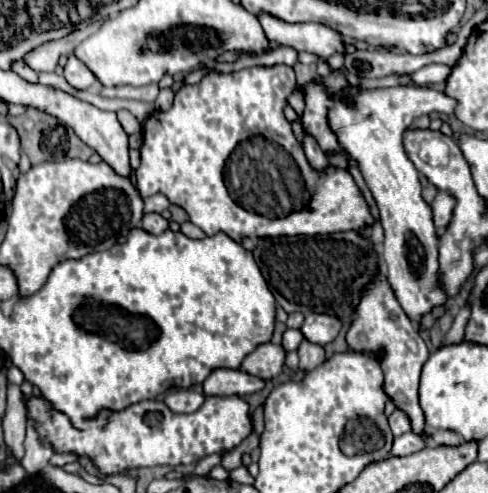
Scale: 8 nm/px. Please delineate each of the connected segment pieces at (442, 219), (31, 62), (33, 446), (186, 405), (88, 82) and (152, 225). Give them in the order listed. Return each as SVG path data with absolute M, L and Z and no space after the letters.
M439 192L437 198L431 202L431 208L433 208L433 220L437 226L437 232L443 234L443 230L447 228L447 224L451 222L451 216L453 216L455 196L451 196L449 192Z
M83 30L71 32L65 38L59 40L51 40L47 44L41 44L39 48L33 48L31 52L27 52L27 56L23 56L23 62L27 66L31 66L35 72L53 72L57 66L57 60L61 54L71 56L73 48L85 38L87 34Z
M29 420L27 424L27 434L25 434L25 470L31 474L39 474L51 460L53 450L45 448L39 442L39 434L33 426L33 422Z
M171 388L165 396L165 404L171 408L171 412L195 412L203 400L205 396L193 388Z
M71 56L67 60L67 64L65 64L63 70L65 70L63 72L65 80L73 88L77 88L77 90L87 90L87 88L91 88L97 82L95 76L91 76L91 70L89 68L83 68L83 62L79 58L75 58L75 56Z
M149 212L143 216L143 230L151 232L151 234L161 234L169 228L169 222L161 216L161 214L155 214L155 212Z

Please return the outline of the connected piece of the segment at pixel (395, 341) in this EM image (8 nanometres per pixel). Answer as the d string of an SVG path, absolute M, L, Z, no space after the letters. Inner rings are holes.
M379 274L377 280L365 288L363 300L357 308L357 320L353 320L353 324L347 332L347 342L353 350L361 350L361 352L375 354L379 350L385 350L385 356L379 360L381 370L385 374L385 392L387 392L387 396L393 398L397 408L401 408L409 414L413 432L423 432L425 418L423 418L423 410L419 406L417 388L419 388L421 368L429 358L429 350L427 350L423 338L419 336L419 332L415 330L415 326L411 324L411 320L407 318L407 314L403 312L403 308L399 306L399 302L395 300L395 294L389 288L387 278L383 274Z

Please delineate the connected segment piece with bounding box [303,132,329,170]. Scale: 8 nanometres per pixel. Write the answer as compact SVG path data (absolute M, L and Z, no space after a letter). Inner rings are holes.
M303 132L303 150L305 150L305 156L307 156L307 160L311 162L313 168L317 168L317 170L327 168L327 162L329 162L327 154L319 148L317 140L307 132Z

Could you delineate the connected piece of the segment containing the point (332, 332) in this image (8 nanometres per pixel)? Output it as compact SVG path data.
M307 314L305 322L301 326L303 336L319 346L325 346L337 338L341 330L341 322L335 316L327 314Z

